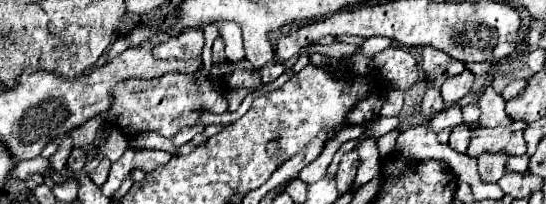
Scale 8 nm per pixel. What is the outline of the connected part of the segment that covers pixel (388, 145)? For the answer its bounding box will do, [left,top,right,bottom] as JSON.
[377,131,399,157]

